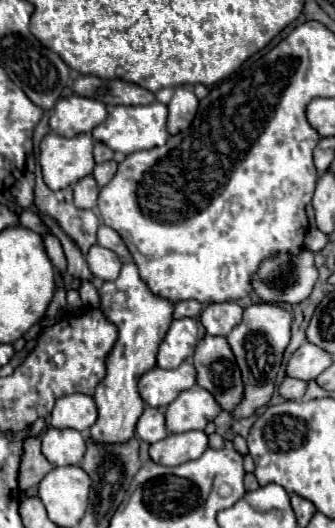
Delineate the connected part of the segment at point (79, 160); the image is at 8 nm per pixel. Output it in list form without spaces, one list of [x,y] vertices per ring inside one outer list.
[[[49,132],[39,144],[43,180],[51,190],[61,190],[93,172],[93,140],[87,134],[63,138]]]

